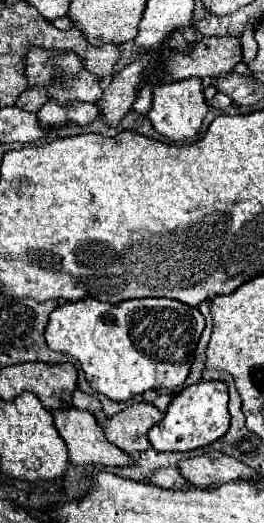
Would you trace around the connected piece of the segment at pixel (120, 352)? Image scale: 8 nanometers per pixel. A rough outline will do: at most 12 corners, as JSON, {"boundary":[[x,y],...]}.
{"boundary":[[178,300],[64,302],[46,344],[122,402],[184,384],[202,330]]}

